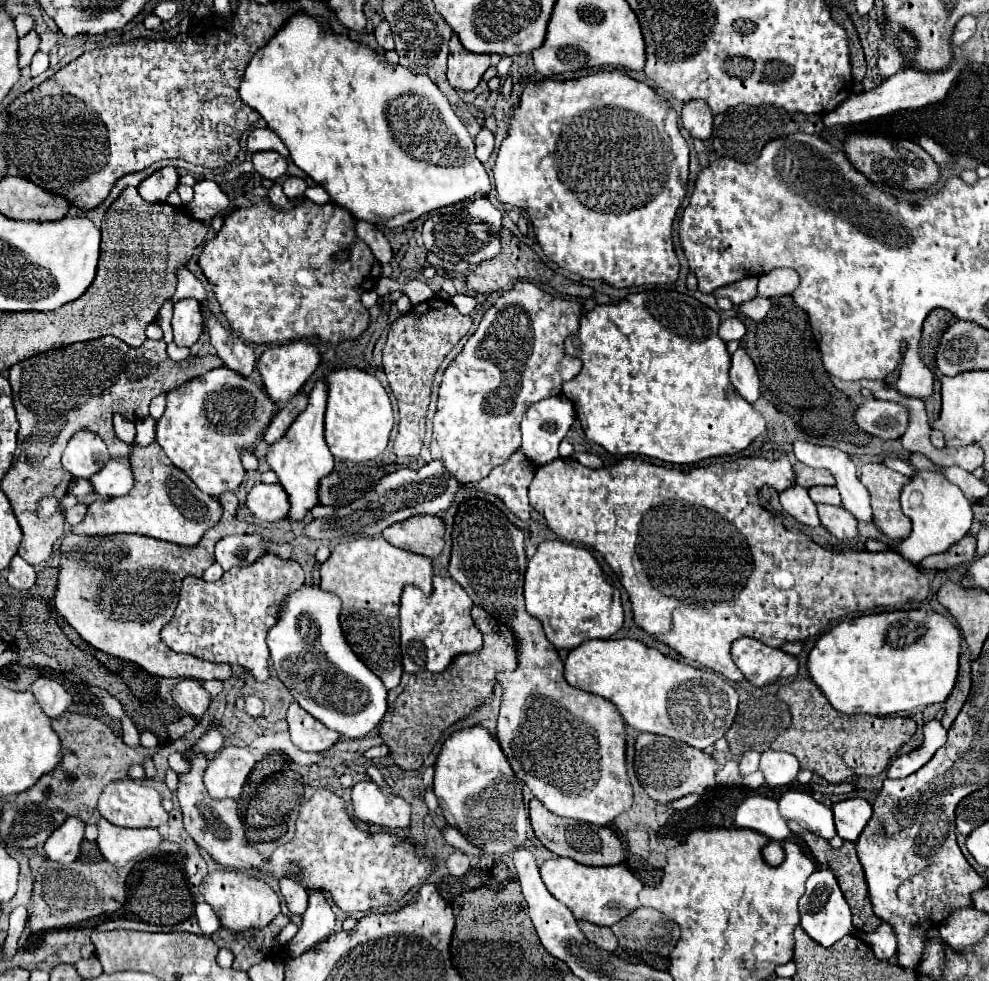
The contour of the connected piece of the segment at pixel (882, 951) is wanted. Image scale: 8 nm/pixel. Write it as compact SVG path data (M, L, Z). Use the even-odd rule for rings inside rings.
M882 922L874 932L868 932L864 936L864 942L870 944L878 960L890 960L896 954L896 946L898 946L898 938L888 922Z

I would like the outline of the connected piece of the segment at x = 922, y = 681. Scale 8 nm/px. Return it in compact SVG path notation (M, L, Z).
M926 610L884 612L858 618L846 618L822 634L808 654L808 674L828 702L844 714L892 716L918 706L944 702L954 688L960 658L960 632L950 616Z

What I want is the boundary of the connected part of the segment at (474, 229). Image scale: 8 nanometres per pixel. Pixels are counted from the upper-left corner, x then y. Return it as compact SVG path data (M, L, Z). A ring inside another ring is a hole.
M476 198L470 202L458 202L454 206L430 212L422 226L422 240L428 252L436 254L444 262L468 262L478 266L484 260L492 260L500 254L500 226L502 214L490 204L488 198Z

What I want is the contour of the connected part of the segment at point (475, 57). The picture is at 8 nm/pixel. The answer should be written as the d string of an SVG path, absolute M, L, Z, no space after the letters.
M456 36L450 38L450 54L448 54L448 82L456 90L470 92L478 86L480 76L490 68L488 54L474 54L464 50Z

